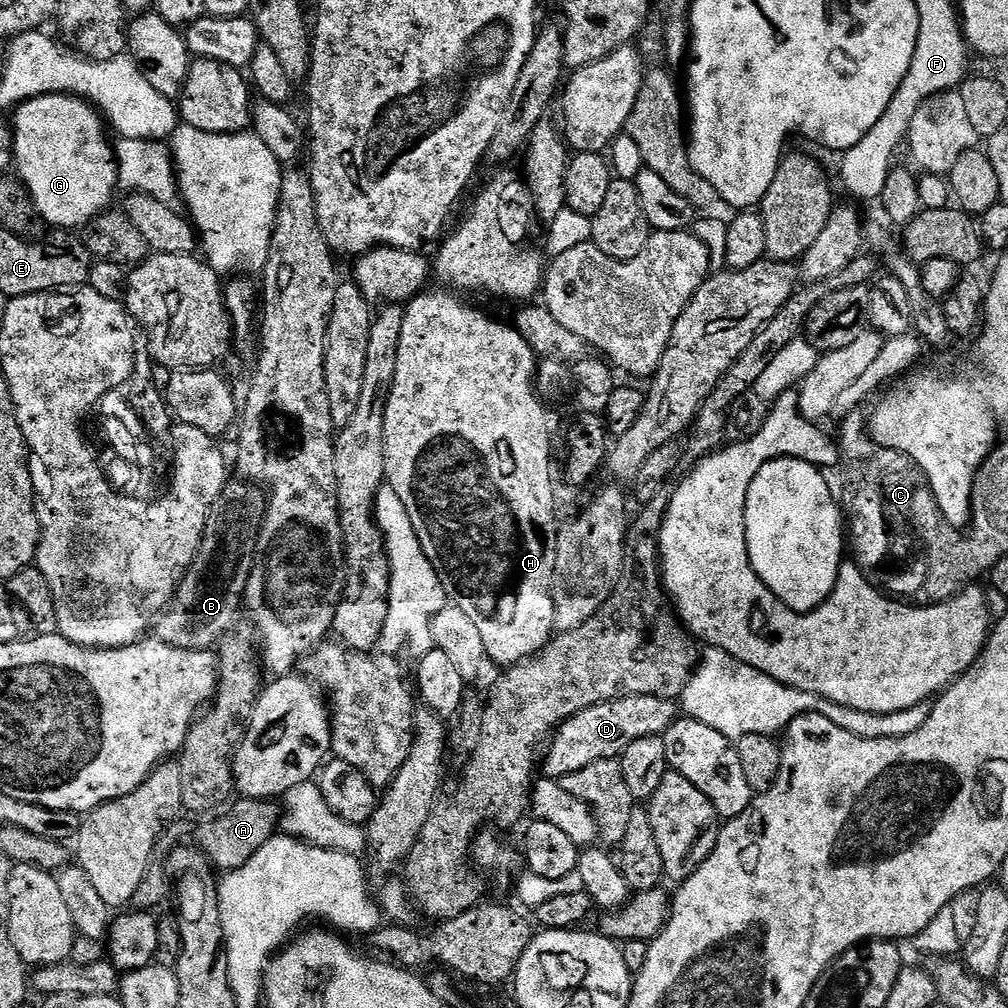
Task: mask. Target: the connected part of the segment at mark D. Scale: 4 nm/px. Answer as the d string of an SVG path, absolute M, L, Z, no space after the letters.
M627 696L625 700L612 700L588 707L564 721L553 733L546 760L542 762L545 775L560 779L574 774L593 762L620 758L632 742L647 736L663 737L665 730L677 719L678 708L673 701L653 696Z

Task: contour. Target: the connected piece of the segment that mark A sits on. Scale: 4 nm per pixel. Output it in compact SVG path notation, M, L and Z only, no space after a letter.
M240 798L229 803L219 814L205 819L208 821L201 826L195 843L208 857L213 869L220 871L221 868L221 873L227 874L246 866L246 862L250 862L250 858L254 858L254 854L258 854L258 850L277 835L281 809L274 805L272 800Z

